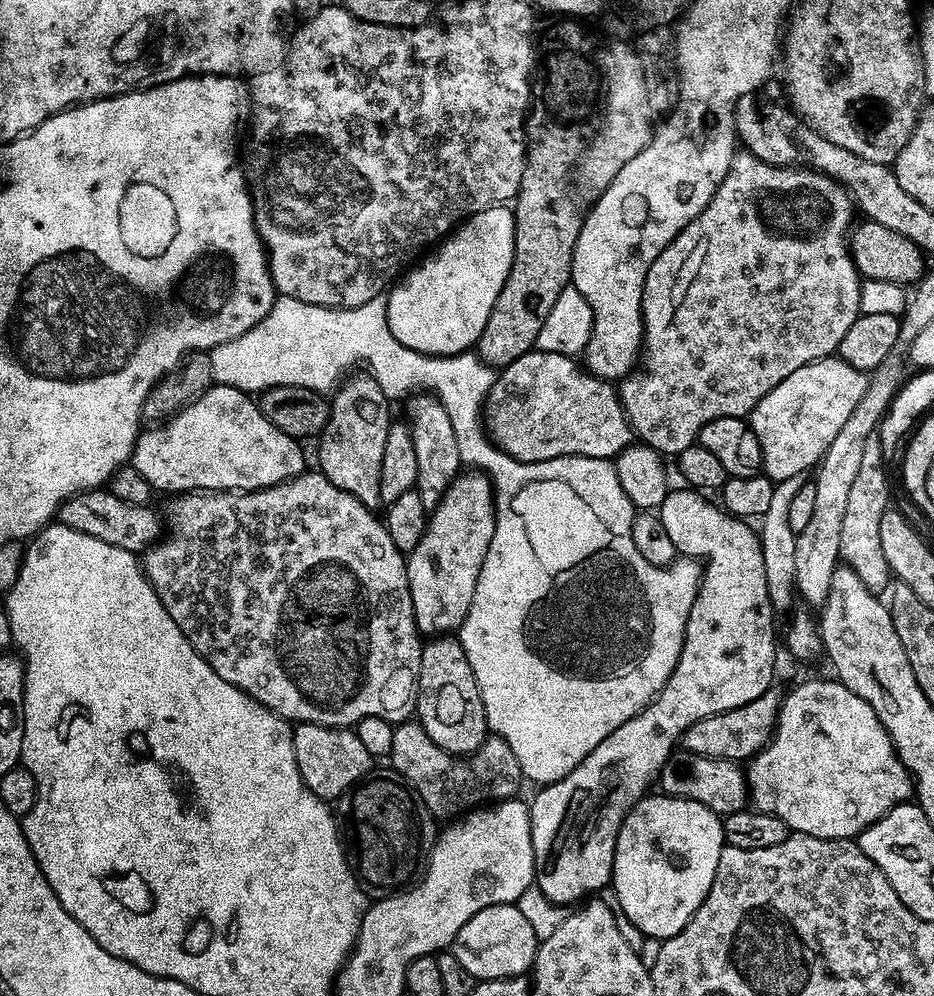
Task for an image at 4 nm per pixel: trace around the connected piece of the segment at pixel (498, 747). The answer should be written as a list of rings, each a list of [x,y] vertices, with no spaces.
[[[400,722],[392,732],[391,767],[408,781],[437,821],[448,822],[481,806],[513,799],[522,785],[518,758],[501,736],[492,734],[472,755],[453,758],[426,734],[419,722]]]

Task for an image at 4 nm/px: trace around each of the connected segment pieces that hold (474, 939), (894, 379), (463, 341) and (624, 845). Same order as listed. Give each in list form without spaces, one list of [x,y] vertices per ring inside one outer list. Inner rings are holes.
[[[516,904],[484,907],[462,926],[452,943],[458,962],[477,980],[525,975],[536,960],[539,940]]]
[[[893,350],[871,373],[866,394],[862,394],[862,402],[854,406],[854,412],[850,414],[842,430],[838,430],[834,442],[830,442],[826,454],[815,469],[814,510],[810,522],[801,532],[796,533],[797,545],[794,551],[795,591],[801,601],[804,599],[809,604],[805,604],[809,609],[823,608],[826,594],[830,594],[830,578],[841,563],[842,517],[846,514],[846,501],[850,499],[850,489],[854,486],[854,478],[862,466],[862,454],[866,451],[866,438],[870,438],[879,429],[881,420],[906,376],[903,368],[906,360],[901,353],[900,356],[899,351]]]
[[[493,204],[490,208],[475,212],[443,237],[432,251],[419,261],[421,264],[417,268],[409,267],[391,285],[387,293],[386,318],[390,334],[394,334],[394,338],[398,338],[402,346],[410,346],[410,350],[418,350],[427,356],[456,356],[475,345],[476,339],[482,334],[482,326],[486,326],[486,318],[490,318],[490,310],[494,310],[498,290],[502,290],[506,274],[510,274],[514,258],[512,208],[504,204]]]
[[[663,794],[644,796],[626,814],[618,830],[618,842],[614,850],[610,888],[616,893],[621,904],[621,913],[645,937],[660,941],[669,940],[674,934],[678,934],[678,930],[682,930],[682,926],[686,926],[686,922],[690,922],[694,910],[702,906],[714,882],[718,858],[725,847],[723,819],[706,806],[702,806],[702,802]]]

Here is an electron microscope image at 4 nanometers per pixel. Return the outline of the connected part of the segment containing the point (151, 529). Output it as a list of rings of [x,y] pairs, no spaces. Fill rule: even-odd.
[[[107,490],[79,492],[72,496],[60,508],[59,523],[65,524],[70,530],[78,530],[82,534],[90,534],[102,542],[110,542],[110,546],[118,546],[122,550],[130,550],[143,554],[161,539],[162,516],[155,507],[139,508],[130,506],[130,502],[122,502],[122,498],[114,498]]]

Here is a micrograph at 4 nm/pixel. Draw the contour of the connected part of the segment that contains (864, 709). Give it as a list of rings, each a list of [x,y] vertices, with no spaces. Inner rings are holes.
[[[839,679],[832,680],[804,680],[797,688],[792,688],[789,692],[783,693],[780,702],[780,712],[776,716],[776,726],[772,730],[772,738],[752,757],[746,764],[746,775],[748,777],[748,795],[755,811],[774,814],[786,822],[786,826],[792,832],[810,834],[814,838],[826,838],[827,840],[851,840],[859,837],[878,818],[882,818],[894,806],[905,803],[913,795],[914,781],[908,768],[896,756],[896,748],[892,745],[892,739],[888,736],[888,731],[878,722],[878,714],[874,714],[872,707],[865,700],[858,698],[840,683]]]

